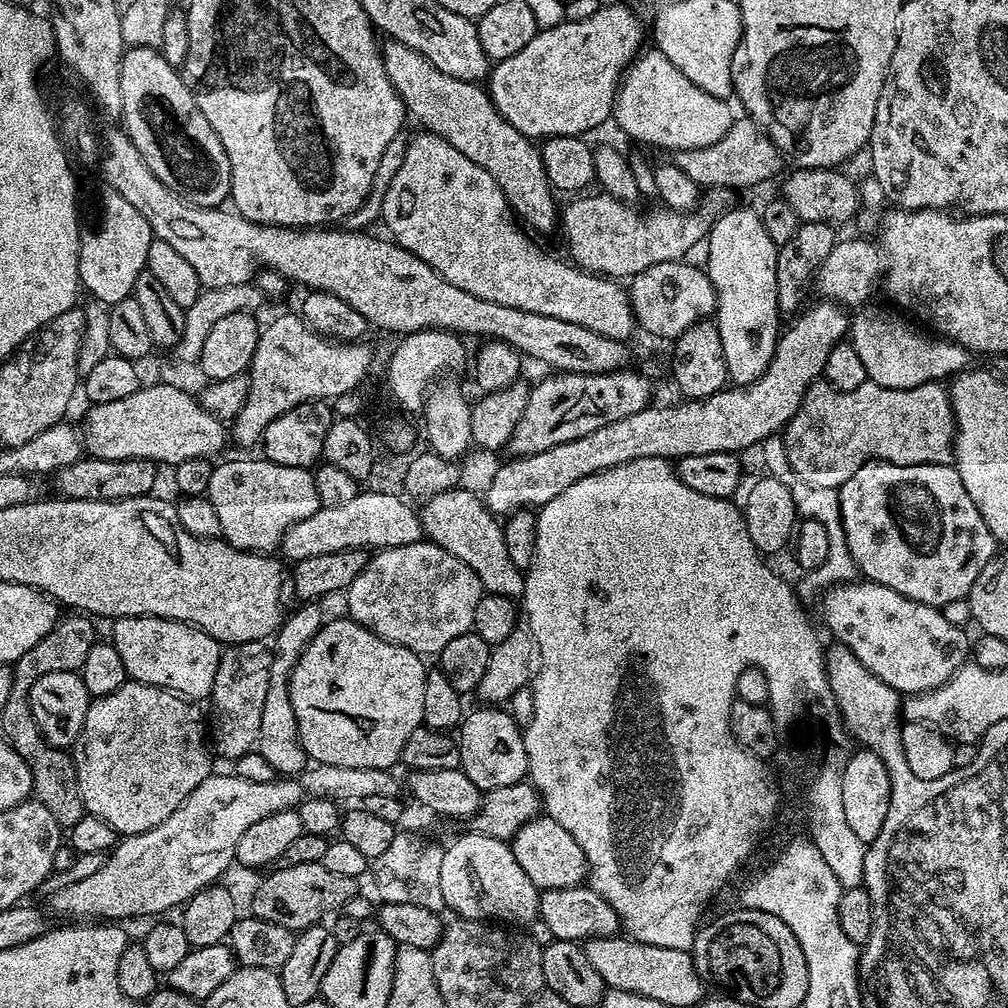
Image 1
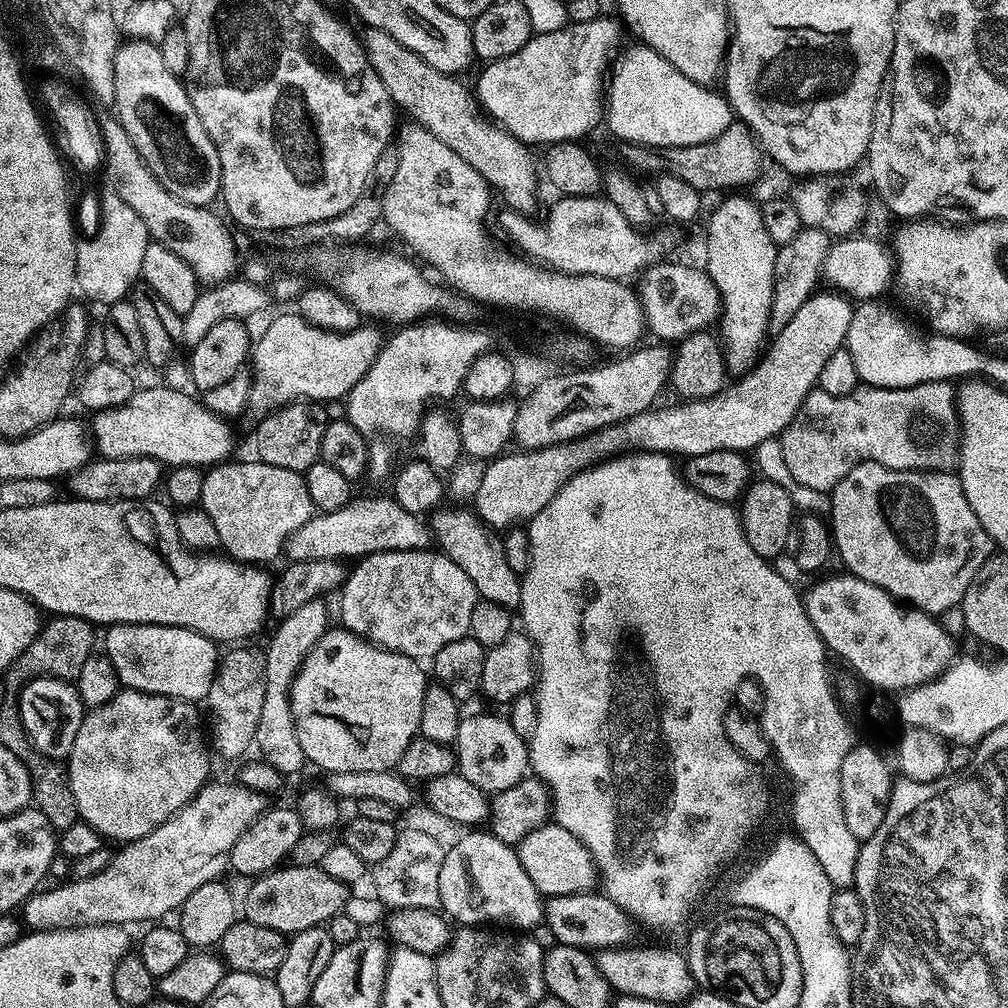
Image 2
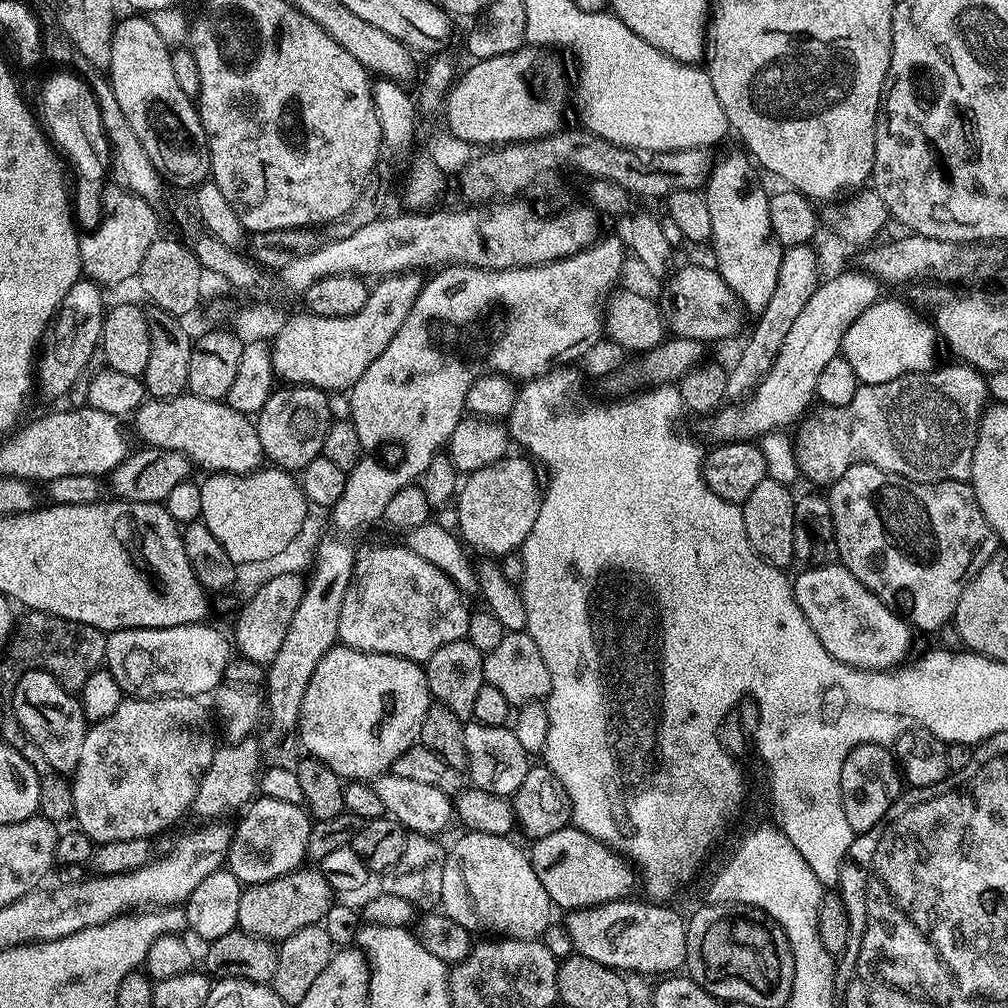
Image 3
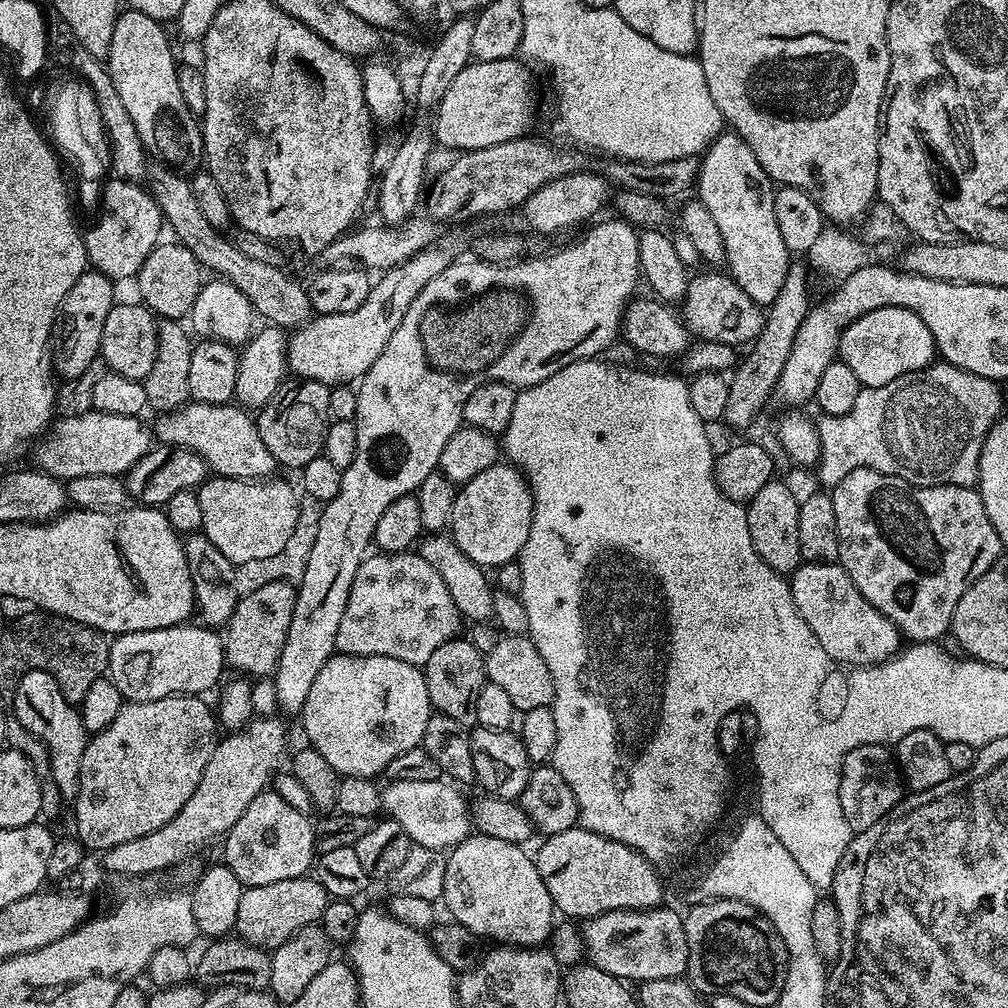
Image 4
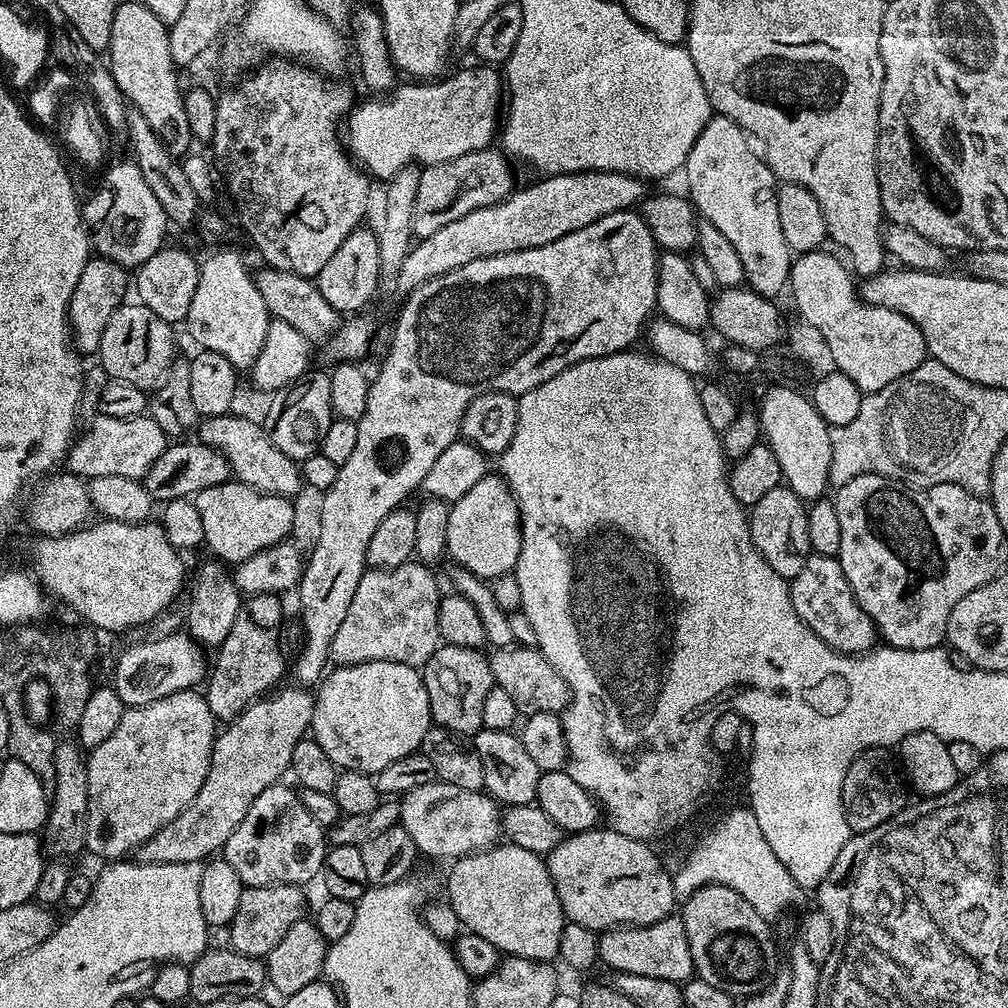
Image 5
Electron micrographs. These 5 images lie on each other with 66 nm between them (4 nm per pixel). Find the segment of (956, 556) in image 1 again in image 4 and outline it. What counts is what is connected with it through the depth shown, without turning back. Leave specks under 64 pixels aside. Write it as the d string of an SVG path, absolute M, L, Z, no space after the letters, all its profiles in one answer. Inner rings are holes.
M859 468L846 474L846 478L842 478L842 482L834 485L830 495L834 502L834 519L838 522L838 550L840 551L838 563L841 568L846 570L846 574L854 582L854 586L858 586L858 590L866 600L897 628L901 637L908 639L909 636L909 641L912 642L939 641L940 636L951 629L952 615L958 606L958 598L962 598L962 594L966 594L969 586L982 574L986 574L986 570L993 568L1002 551L998 530L994 530L994 526L990 522L990 518L986 514L986 506L982 506L979 491L975 487L963 488L953 484L915 488L913 484L897 476L882 474L869 468Z

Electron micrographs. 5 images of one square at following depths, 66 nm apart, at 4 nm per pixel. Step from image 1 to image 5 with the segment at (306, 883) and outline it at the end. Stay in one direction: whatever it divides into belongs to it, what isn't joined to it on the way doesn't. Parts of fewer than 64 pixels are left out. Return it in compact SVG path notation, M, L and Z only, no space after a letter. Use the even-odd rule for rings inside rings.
M267 884L257 888L245 887L242 898L238 898L238 910L226 929L227 943L238 954L266 958L294 922L305 919L304 891L298 884Z

